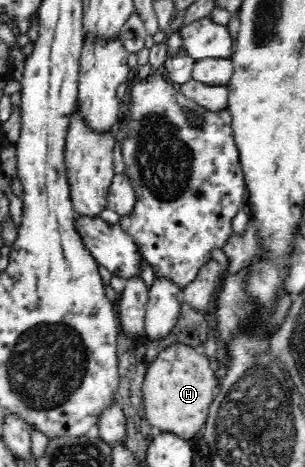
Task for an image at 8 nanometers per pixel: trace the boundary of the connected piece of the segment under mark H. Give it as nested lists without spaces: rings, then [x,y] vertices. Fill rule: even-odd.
[[[176,343],[164,348],[149,364],[142,385],[144,395],[145,418],[157,433],[173,433],[178,438],[195,441],[195,435],[201,433],[206,423],[209,407],[213,401],[219,380],[206,355],[201,355],[193,346]]]

